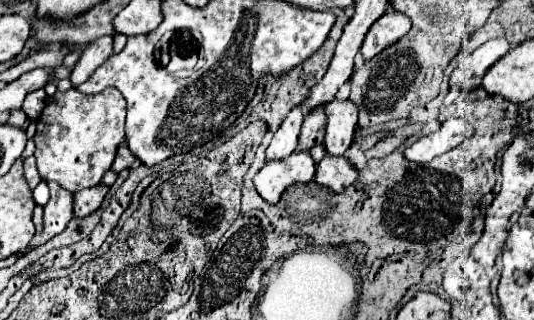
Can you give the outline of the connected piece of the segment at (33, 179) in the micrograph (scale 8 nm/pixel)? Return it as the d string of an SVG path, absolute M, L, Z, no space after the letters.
M28 157L28 159L24 159L24 179L26 179L26 183L34 189L38 183L40 183L40 175L38 175L38 169L34 167L34 157Z

